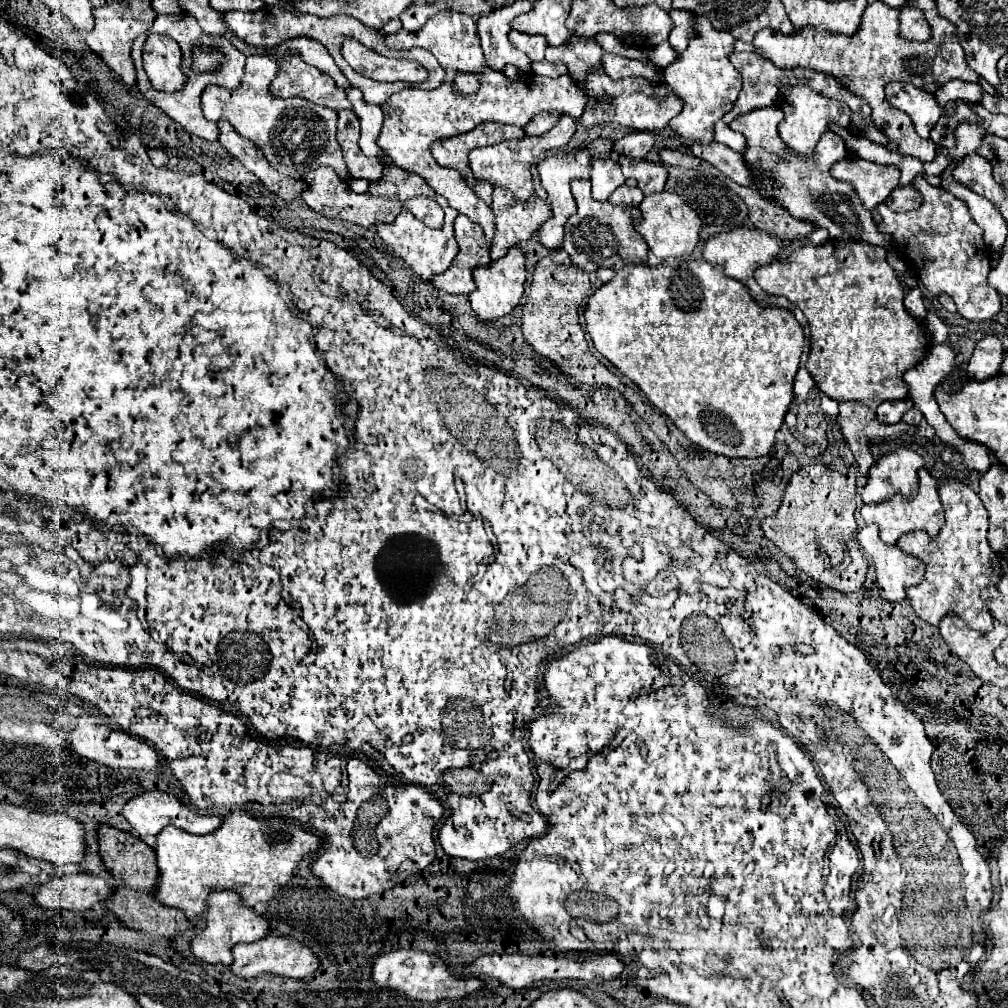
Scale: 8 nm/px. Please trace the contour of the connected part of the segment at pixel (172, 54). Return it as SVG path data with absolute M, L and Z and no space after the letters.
M150 34L142 58L144 70L156 90L173 93L185 87L186 76L181 68L183 54L176 40L162 34Z

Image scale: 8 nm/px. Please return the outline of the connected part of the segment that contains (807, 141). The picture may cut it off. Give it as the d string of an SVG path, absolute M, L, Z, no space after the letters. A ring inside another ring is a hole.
M794 86L788 92L780 92L778 96L778 106L786 112L784 122L780 124L780 138L786 144L788 152L796 154L796 156L812 156L816 150L816 144L820 140L820 136L824 132L830 130L830 124L838 124L840 128L850 132L852 120L850 120L850 110L846 104L832 100L832 98L824 98L820 94L816 94L812 88L808 86ZM848 110L848 116L846 116Z

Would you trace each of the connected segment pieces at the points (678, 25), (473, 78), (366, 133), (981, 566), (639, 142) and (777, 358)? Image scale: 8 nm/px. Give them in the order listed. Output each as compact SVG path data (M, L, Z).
M672 10L670 18L672 18L674 26L672 26L668 42L678 50L678 54L682 54L684 48L688 46L690 38L694 36L694 18L696 18L696 14L690 12L690 10Z
M458 72L456 80L452 84L452 90L468 96L478 90L478 82L480 82L480 76L476 76L476 72Z
M346 88L346 96L352 104L354 114L360 122L359 146L366 156L380 156L380 148L376 144L376 138L382 128L382 108L372 106L364 102L362 92L358 88Z
M948 482L940 488L940 500L944 504L944 510L946 510L946 522L942 526L942 530L938 532L936 538L928 538L926 534L906 534L898 540L898 548L902 552L908 552L910 556L916 556L920 558L924 564L926 564L926 574L924 574L924 580L916 586L910 586L908 588L908 600L910 600L910 606L914 608L914 614L918 618L922 618L924 622L928 622L930 626L938 628L940 620L948 614L954 614L958 618L962 618L972 630L978 630L978 632L990 632L992 630L992 622L994 618L990 616L990 610L988 610L988 590L996 586L996 580L1002 576L1000 572L1000 562L998 562L998 556L988 548L988 542L986 542L986 532L988 532L988 512L986 508L982 506L980 498L976 492L972 492L968 486L960 484L960 482Z
M630 132L620 140L614 140L612 150L622 154L622 156L630 156L634 160L644 160L648 156L650 150L656 148L656 136L650 132Z
M694 260L694 262L684 262L680 266L628 264L628 268L618 270L616 276L608 284L604 284L600 290L596 290L590 296L584 316L586 316L586 324L588 324L588 330L590 330L596 350L606 360L610 360L624 376L628 376L660 412L664 412L668 418L672 418L676 428L686 438L690 438L696 446L700 446L708 452L714 452L714 454L728 456L728 458L760 458L770 452L770 448L774 444L774 434L780 430L784 416L790 408L790 402L794 398L792 382L798 372L802 346L806 340L802 326L788 310L778 308L778 306L768 306L768 308L758 306L742 282L724 276L722 266L716 266L716 264L710 264L704 260Z

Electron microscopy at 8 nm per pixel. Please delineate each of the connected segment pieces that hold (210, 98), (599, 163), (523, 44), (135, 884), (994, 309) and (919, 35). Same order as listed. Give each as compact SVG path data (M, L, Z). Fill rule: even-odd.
M266 54L248 56L246 60L246 74L242 80L242 86L236 90L226 90L220 86L206 86L202 92L201 107L204 116L212 122L228 120L234 130L252 140L266 156L270 166L278 170L284 176L290 178L302 178L304 172L318 168L318 166L330 166L342 176L344 184L348 184L348 168L342 158L340 144L336 140L336 112L328 110L324 106L316 106L302 98L276 98L268 92L270 80L276 76L278 64L274 58Z
M592 160L592 170L590 172L591 194L595 200L607 200L610 194L619 186L625 183L626 178L622 174L618 163L608 160ZM611 183L611 189L609 189Z
M510 30L510 42L512 42L512 46L516 50L524 52L530 60L544 60L544 50L546 50L548 44L546 44L546 40L542 36Z
M100 824L98 828L98 848L100 848L100 858L106 866L106 870L114 876L116 880L116 890L112 892L112 900L106 900L106 908L116 914L116 918L126 926L150 934L158 934L164 938L174 938L176 934L182 934L184 930L192 928L192 924L186 920L184 912L176 908L162 906L160 902L154 900L152 888L156 886L158 878L158 868L156 868L156 854L154 850L140 840L134 834L116 830L108 824Z
M920 174L914 178L914 188L922 194L920 208L896 214L884 203L876 206L874 210L882 216L878 230L894 236L898 252L904 252L912 268L918 268L918 278L924 286L934 296L940 292L950 294L964 318L970 322L984 322L996 316L1000 312L1000 294L986 284L990 254L982 240L982 230L972 220L966 204L944 188L928 184Z
M904 6L900 14L900 36L910 40L928 40L930 38L930 26L924 20L922 12L912 6Z

